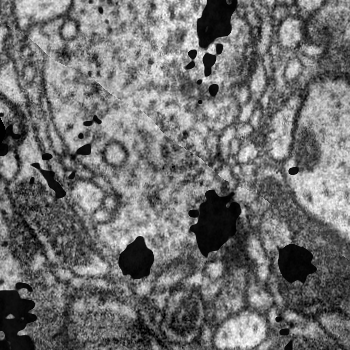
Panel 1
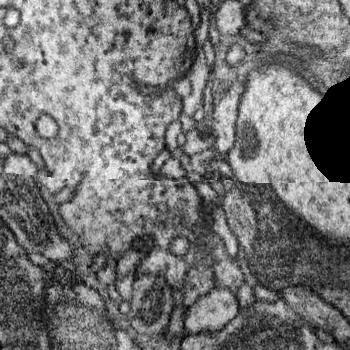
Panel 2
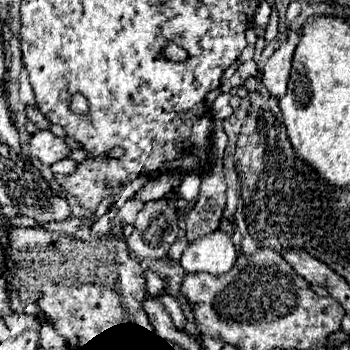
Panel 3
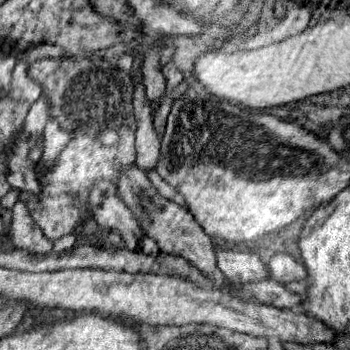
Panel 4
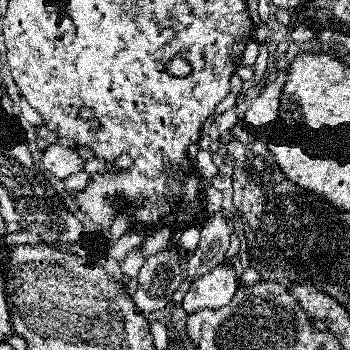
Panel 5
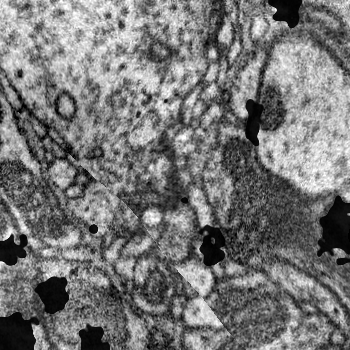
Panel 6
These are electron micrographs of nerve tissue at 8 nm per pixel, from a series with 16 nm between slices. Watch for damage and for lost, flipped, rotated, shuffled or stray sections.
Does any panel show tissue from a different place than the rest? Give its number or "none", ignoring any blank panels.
4

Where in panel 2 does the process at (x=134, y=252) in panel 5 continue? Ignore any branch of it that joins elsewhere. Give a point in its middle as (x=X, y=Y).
(x=124, y=285)

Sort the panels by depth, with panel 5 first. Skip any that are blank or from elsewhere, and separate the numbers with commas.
5, 3, 6, 1, 2

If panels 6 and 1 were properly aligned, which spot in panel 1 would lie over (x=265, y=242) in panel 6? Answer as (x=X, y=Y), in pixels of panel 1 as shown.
(x=326, y=295)

